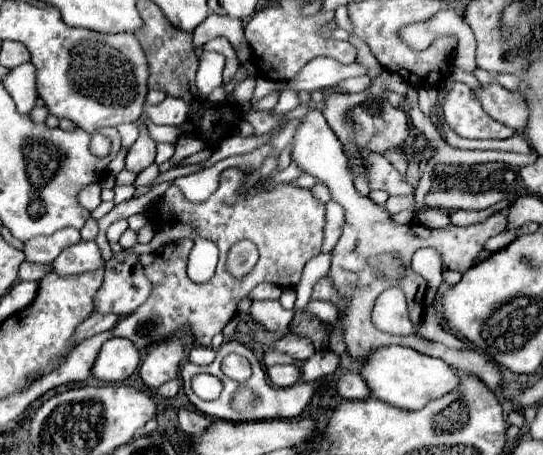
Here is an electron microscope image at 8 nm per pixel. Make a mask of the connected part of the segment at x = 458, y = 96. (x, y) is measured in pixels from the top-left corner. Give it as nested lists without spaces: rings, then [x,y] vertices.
[[[453,82],[447,88],[443,100],[443,116],[451,130],[463,138],[509,138],[515,134],[513,128],[497,124],[485,114],[485,110],[471,98],[471,88]]]

